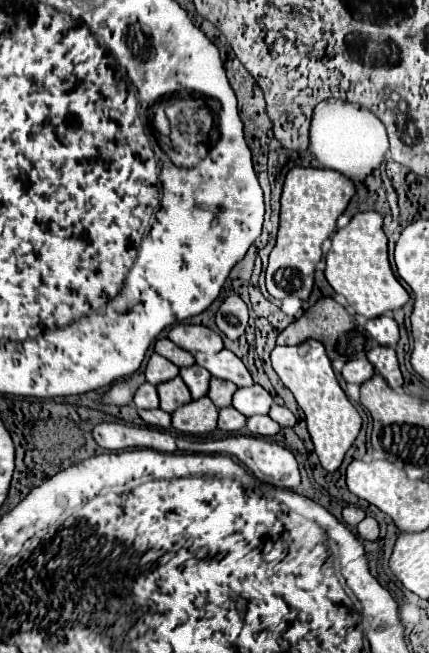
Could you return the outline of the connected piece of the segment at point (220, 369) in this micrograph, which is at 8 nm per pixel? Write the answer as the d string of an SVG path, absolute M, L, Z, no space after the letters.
M222 349L222 351L214 353L214 355L196 353L194 357L196 357L196 363L200 367L208 369L212 377L232 381L236 387L250 387L254 383L248 369L244 367L244 363L228 349Z

